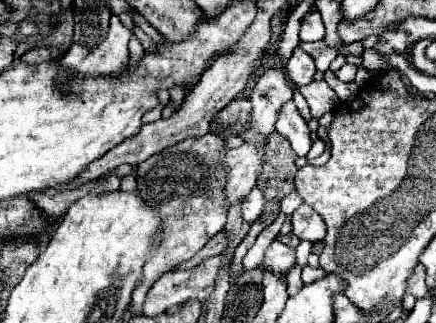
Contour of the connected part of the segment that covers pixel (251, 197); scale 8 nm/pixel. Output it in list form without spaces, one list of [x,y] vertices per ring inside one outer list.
[[[253,188],[247,198],[241,202],[241,216],[245,222],[253,224],[259,216],[261,216],[261,210],[263,210],[263,204],[265,204],[265,198],[263,198],[263,192],[259,188]]]

